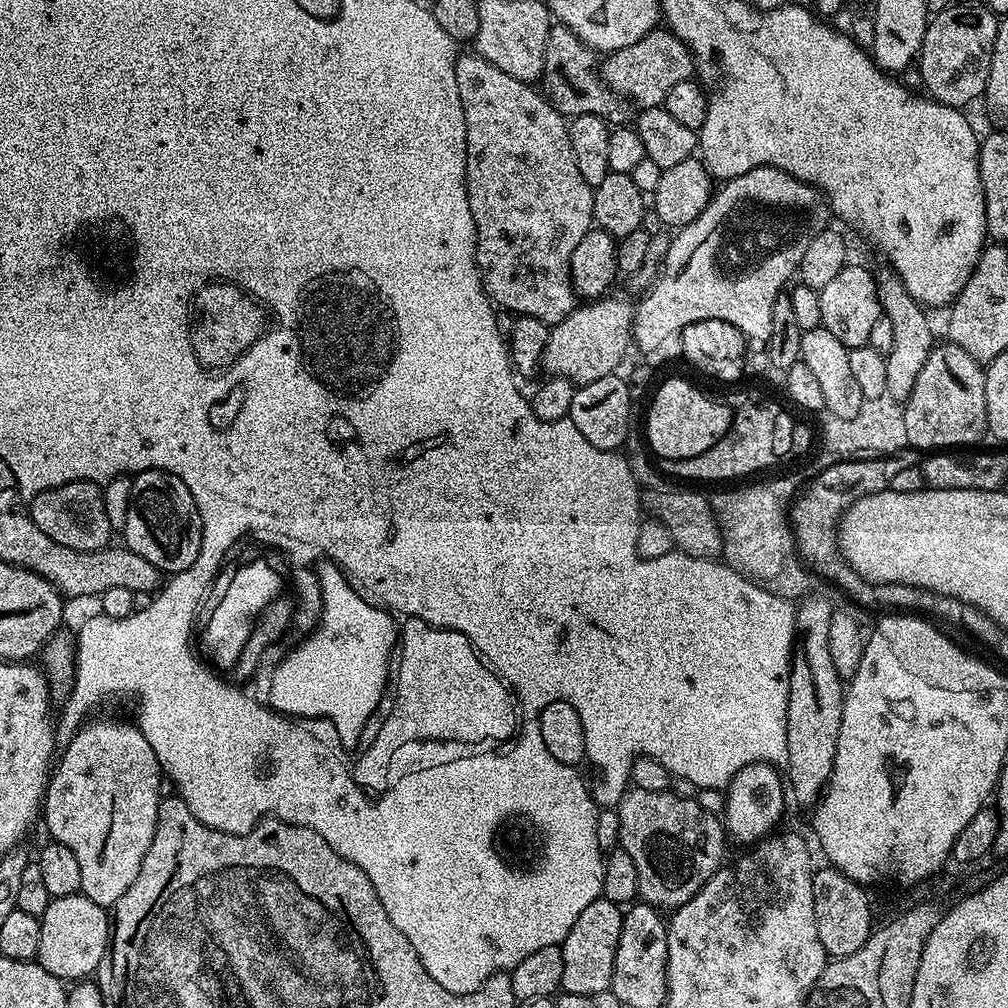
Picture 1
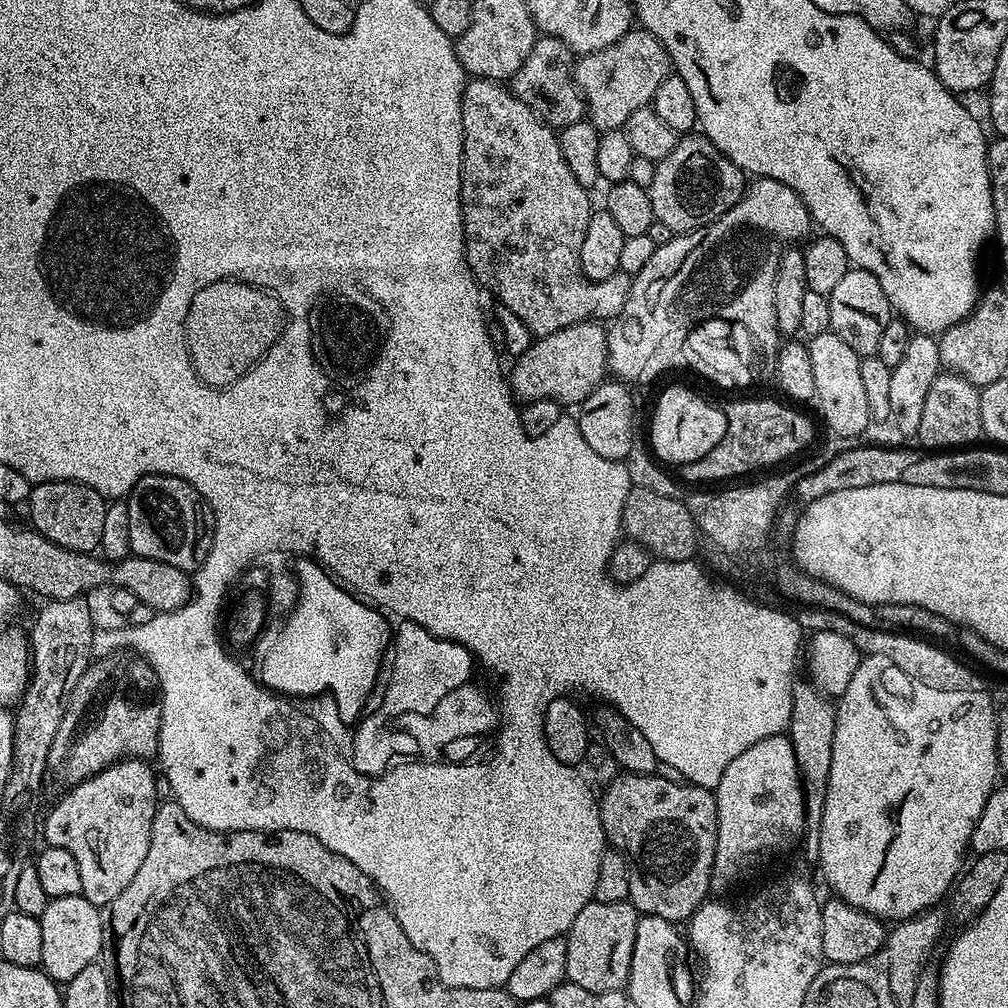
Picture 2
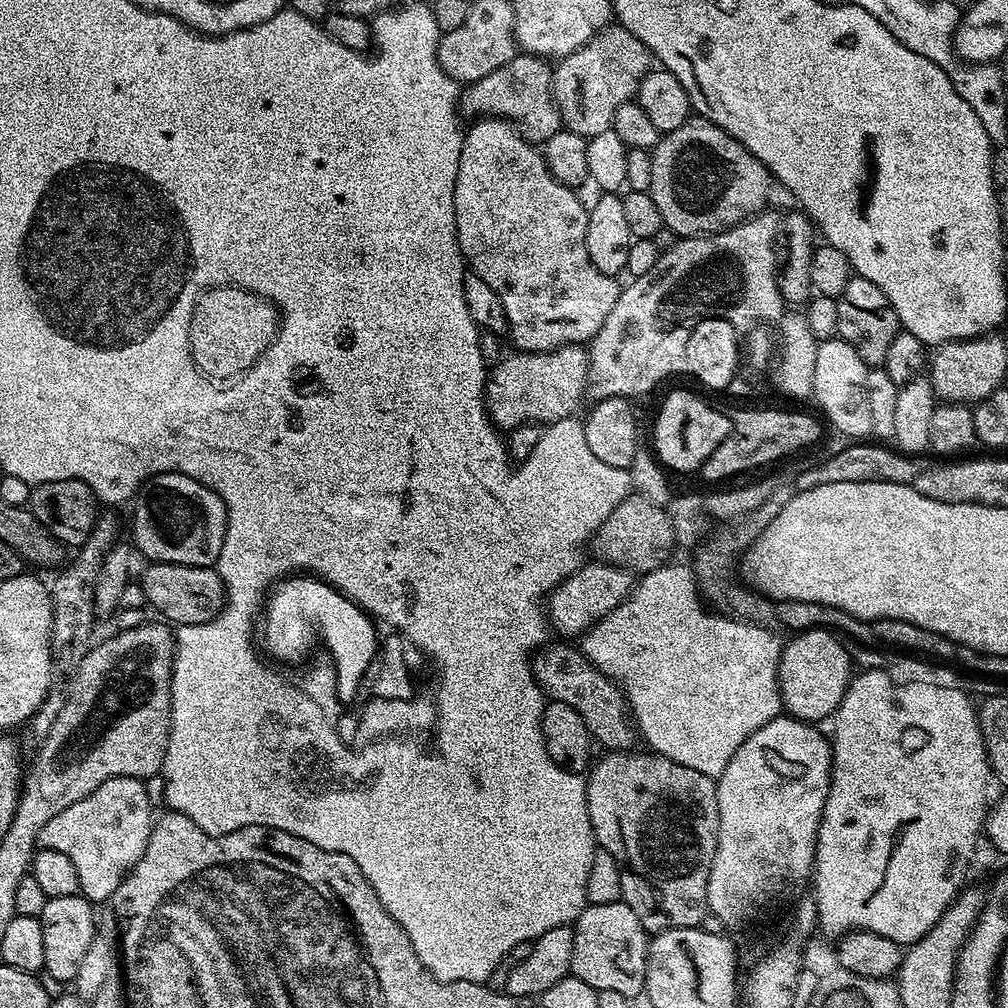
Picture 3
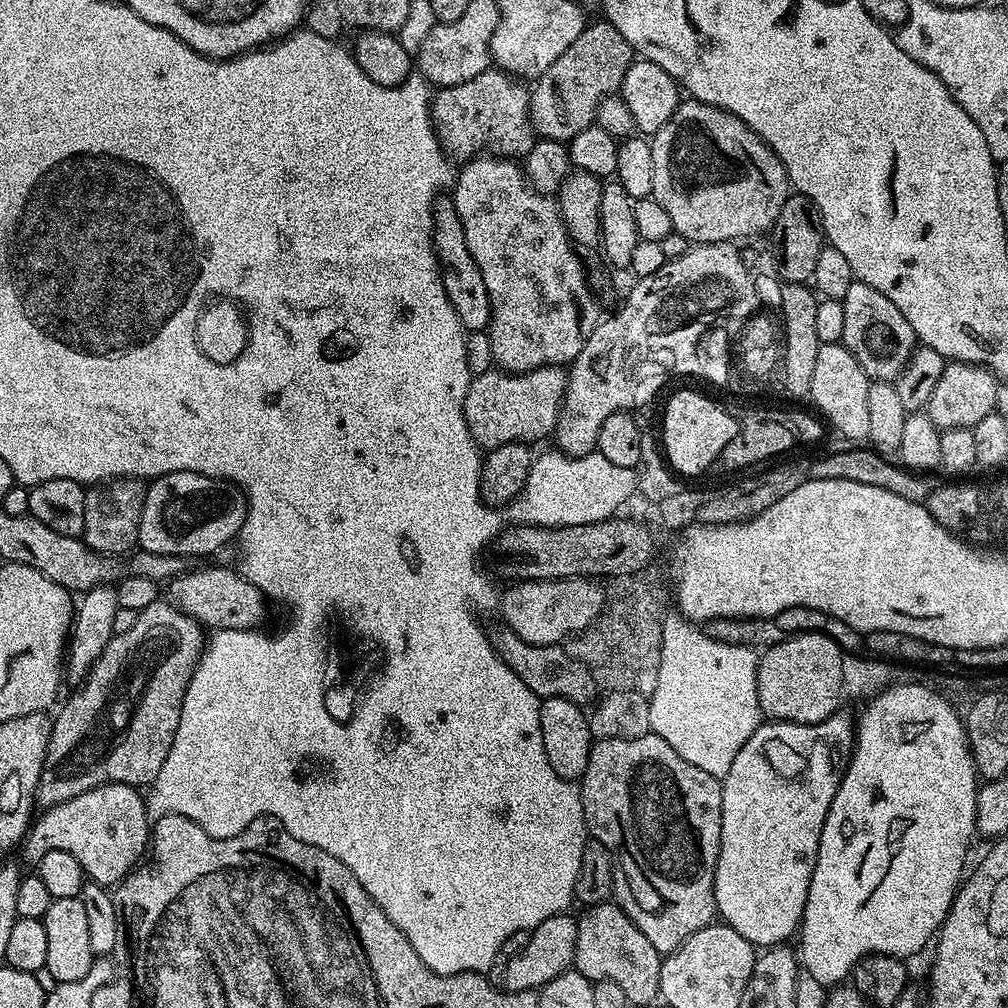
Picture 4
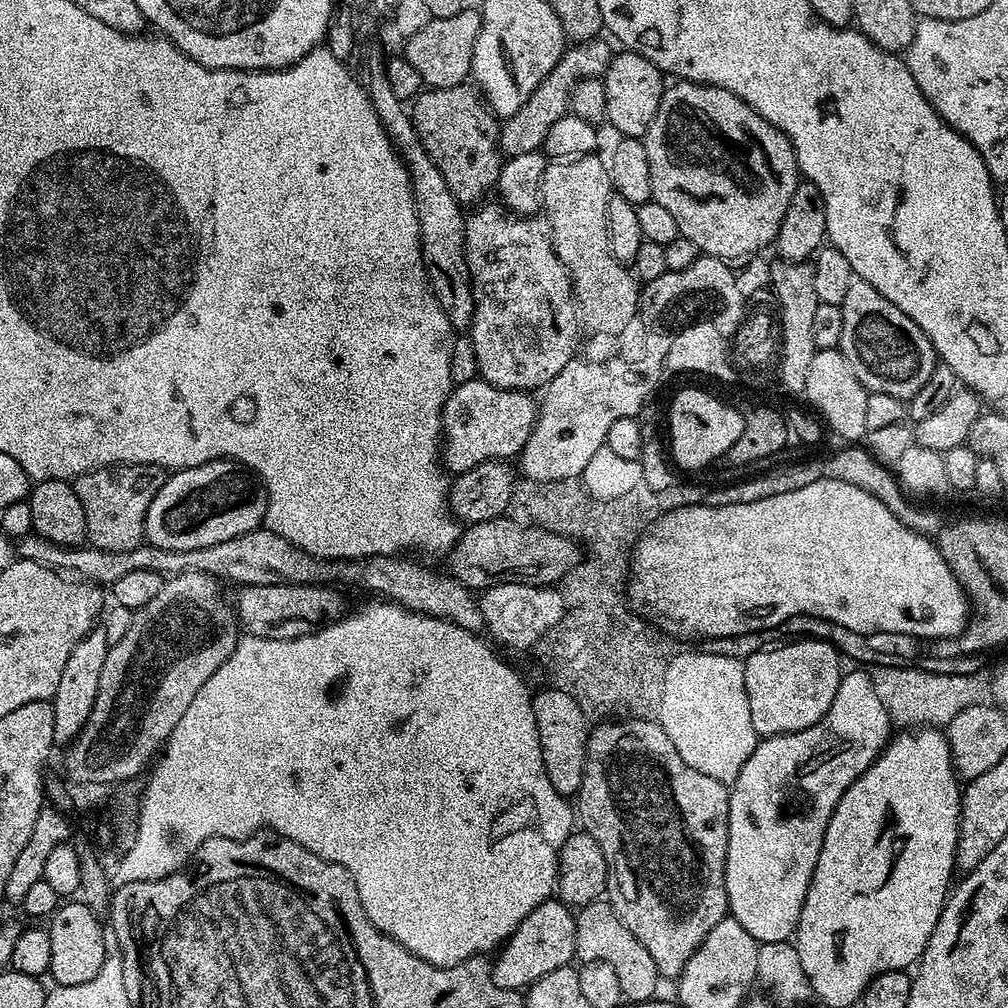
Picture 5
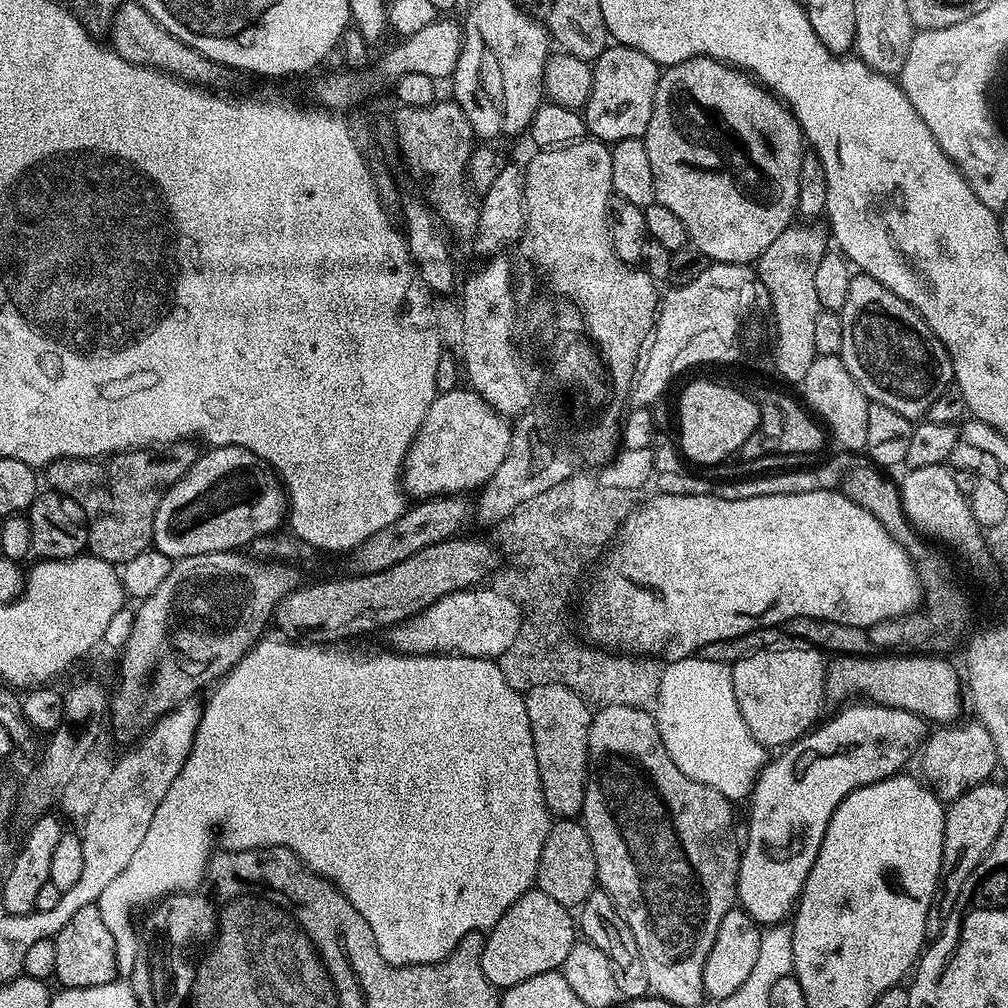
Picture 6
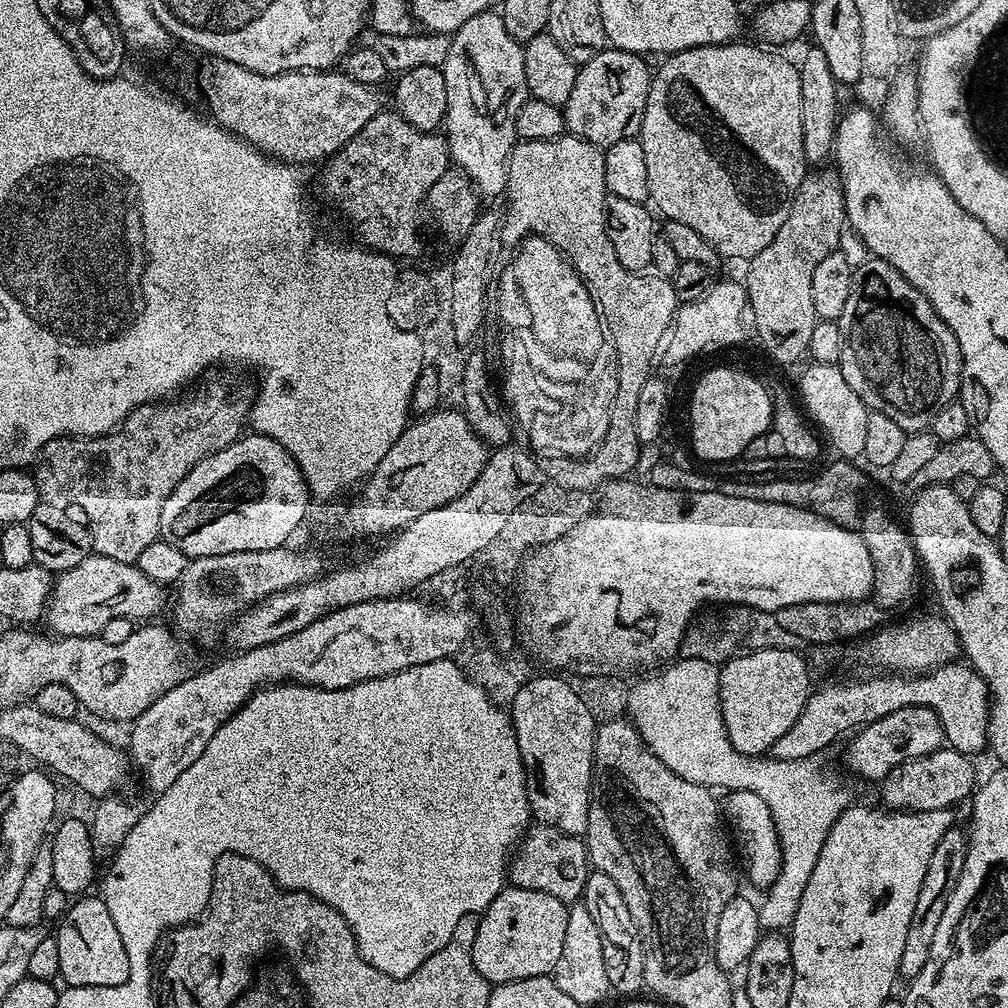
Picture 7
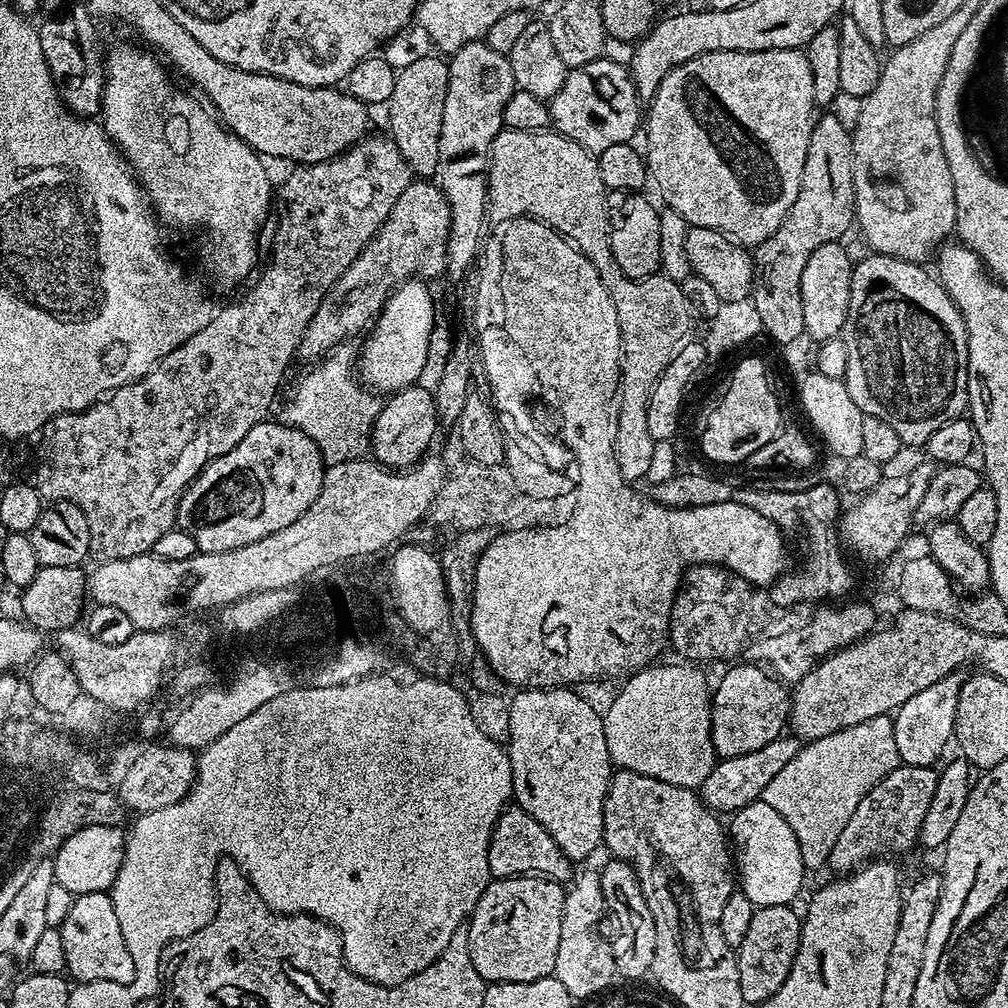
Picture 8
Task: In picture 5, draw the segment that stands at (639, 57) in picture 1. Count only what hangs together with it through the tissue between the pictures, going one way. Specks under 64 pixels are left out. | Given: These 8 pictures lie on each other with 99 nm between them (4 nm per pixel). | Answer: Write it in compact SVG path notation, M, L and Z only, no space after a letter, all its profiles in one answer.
M604 38L576 42L565 47L564 52L560 55L560 61L554 66L554 70L550 70L550 74L546 74L546 78L542 78L542 82L536 87L534 94L530 94L530 98L526 98L526 102L512 117L501 123L501 153L505 157L510 157L543 149L546 130L550 130L550 126L554 126L554 122L558 122L558 118L569 115L572 92L577 83L581 80L603 77L613 55L613 45Z

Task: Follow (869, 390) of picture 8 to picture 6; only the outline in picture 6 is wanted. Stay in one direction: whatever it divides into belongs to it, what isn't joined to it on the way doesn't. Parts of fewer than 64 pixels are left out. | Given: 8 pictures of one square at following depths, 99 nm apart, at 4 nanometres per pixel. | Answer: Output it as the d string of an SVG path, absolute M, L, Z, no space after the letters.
M863 274L853 275L850 282L850 294L846 298L843 308L839 309L842 318L842 350L839 357L841 362L846 366L846 370L850 374L850 378L854 378L854 382L858 382L858 386L864 391L864 395L869 401L882 406L890 406L890 410L898 410L898 414L902 414L907 420L916 422L921 418L927 417L930 402L934 402L934 398L938 398L938 394L942 394L953 383L952 359L948 356L946 346L942 346L942 342L930 330L930 326L926 326L926 322L921 318L918 312L915 312L902 298L898 298L898 294L894 294L890 290L886 290L886 286L882 286L882 282L878 282L874 278Z

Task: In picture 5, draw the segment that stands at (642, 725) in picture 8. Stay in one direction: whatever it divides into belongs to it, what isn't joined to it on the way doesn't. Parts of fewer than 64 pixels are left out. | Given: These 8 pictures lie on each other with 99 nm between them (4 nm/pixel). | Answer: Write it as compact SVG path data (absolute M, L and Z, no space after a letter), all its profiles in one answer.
M684 652L681 656L675 656L666 664L666 706L662 727L666 730L668 740L674 742L674 750L682 754L686 766L694 766L698 774L718 778L718 782L731 786L738 778L738 770L746 762L746 758L754 754L758 743L754 722L750 722L744 661L740 658L727 660L720 652Z

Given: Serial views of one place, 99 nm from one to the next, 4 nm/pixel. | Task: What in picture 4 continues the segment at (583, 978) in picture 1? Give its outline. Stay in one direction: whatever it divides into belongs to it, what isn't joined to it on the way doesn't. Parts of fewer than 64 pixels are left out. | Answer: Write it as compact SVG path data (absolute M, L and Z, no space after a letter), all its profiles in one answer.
M615 902L594 904L585 912L588 913L584 917L581 915L576 922L578 938L576 939L575 971L581 972L586 979L593 982L597 980L618 982L618 987L625 992L629 1005L657 1003L660 994L662 954L658 950L654 950L650 938L646 938L646 934L642 934L642 930L638 930L638 926L634 926L631 918Z

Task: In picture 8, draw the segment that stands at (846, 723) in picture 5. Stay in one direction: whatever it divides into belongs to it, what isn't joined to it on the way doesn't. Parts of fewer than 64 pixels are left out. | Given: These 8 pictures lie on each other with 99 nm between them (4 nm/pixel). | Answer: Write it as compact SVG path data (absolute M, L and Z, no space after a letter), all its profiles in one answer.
M955 670L939 678L938 682L918 691L905 704L896 709L894 726L894 746L898 746L901 761L927 768L935 765L936 759L953 743L956 730L958 698L966 679L965 673Z

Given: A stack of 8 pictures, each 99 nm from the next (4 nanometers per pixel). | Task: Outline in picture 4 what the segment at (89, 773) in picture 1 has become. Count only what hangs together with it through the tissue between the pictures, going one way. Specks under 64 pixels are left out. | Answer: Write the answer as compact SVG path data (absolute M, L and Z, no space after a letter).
M105 782L102 786L78 794L78 798L70 798L53 808L41 811L22 841L25 860L23 863L35 866L55 848L89 848L90 851L96 852L100 844L104 844L103 883L108 886L119 885L120 881L141 863L150 844L148 806L145 797L139 796L132 788L135 787L128 782Z

